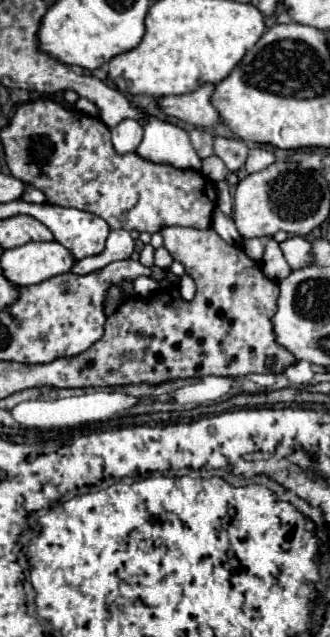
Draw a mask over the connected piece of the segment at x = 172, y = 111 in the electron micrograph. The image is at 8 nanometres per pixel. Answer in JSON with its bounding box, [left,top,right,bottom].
[158,84,218,128]

